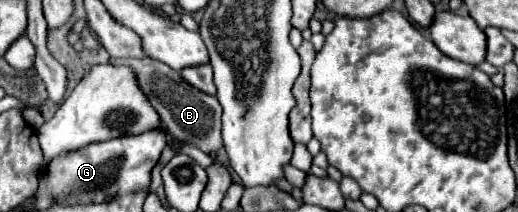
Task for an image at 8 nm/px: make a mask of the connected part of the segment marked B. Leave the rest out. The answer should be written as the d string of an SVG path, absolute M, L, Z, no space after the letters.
M110 58L110 64L116 66L128 66L136 74L136 80L140 84L140 90L148 96L152 108L158 112L162 124L168 128L168 132L182 142L190 142L204 150L206 154L216 152L222 148L222 136L220 136L220 102L214 96L208 96L194 86L190 86L186 80L182 80L180 72L168 68L160 60L144 58L144 60L116 60Z

